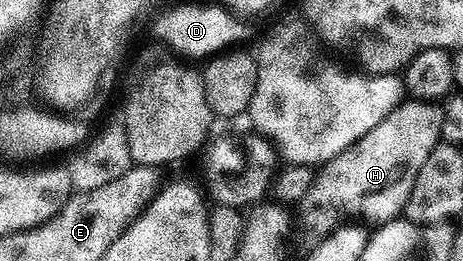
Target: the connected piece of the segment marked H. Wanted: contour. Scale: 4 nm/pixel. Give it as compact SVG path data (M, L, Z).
M406 99L379 126L367 130L359 142L320 165L311 190L299 202L306 226L324 234L338 227L342 218L374 220L377 226L398 219L405 211L407 198L411 198L411 186L415 186L423 162L441 140L444 117L440 103Z

